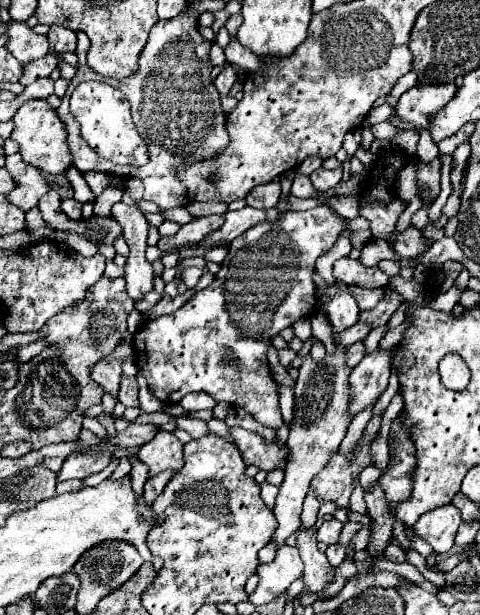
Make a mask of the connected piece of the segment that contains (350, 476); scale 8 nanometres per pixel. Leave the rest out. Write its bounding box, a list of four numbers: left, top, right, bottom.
[311,445,373,507]

